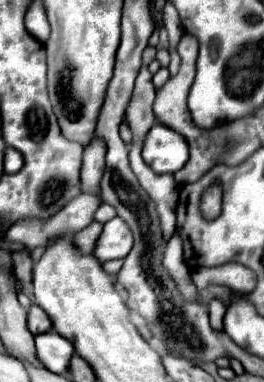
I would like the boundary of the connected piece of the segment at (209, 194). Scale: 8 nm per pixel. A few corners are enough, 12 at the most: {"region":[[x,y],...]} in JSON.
{"region":[[215,184],[203,194],[205,218],[221,212],[221,186]]}

